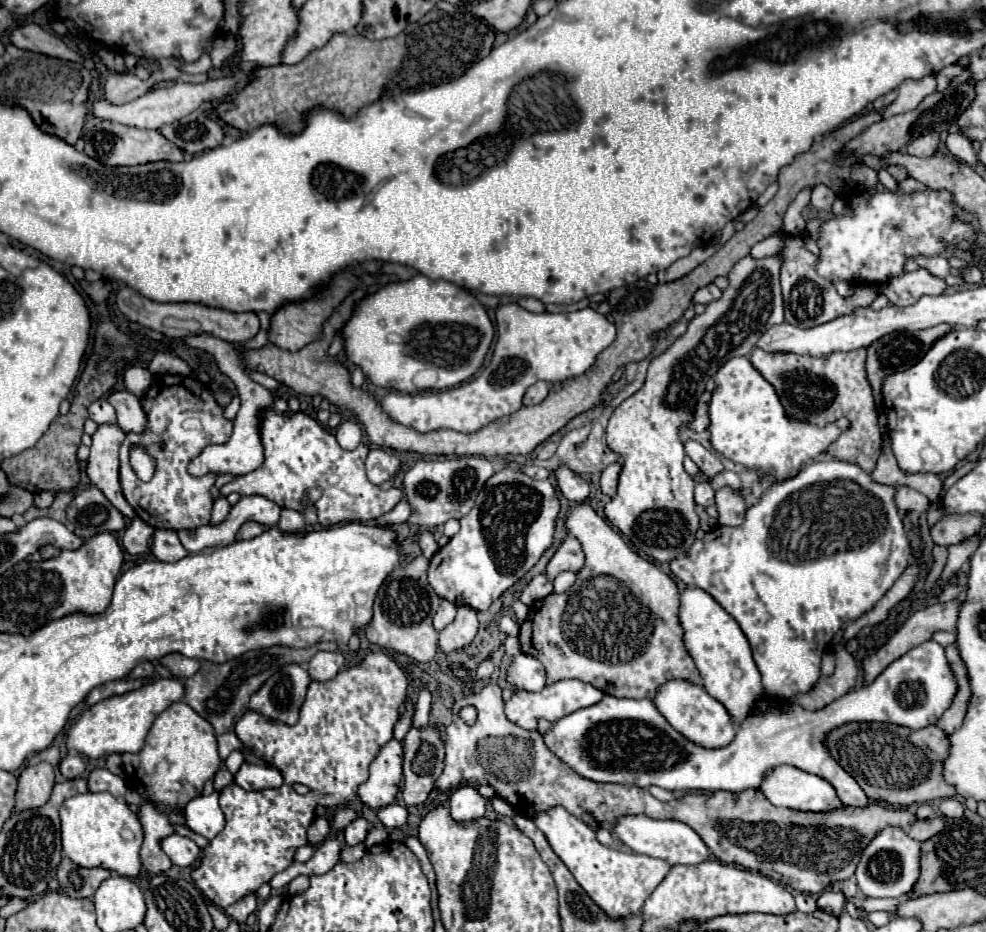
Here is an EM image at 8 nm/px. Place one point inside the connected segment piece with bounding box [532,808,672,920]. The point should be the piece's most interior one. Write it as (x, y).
(618, 882)

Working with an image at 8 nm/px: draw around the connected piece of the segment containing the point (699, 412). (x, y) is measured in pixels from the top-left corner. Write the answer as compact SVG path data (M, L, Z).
M704 392L696 404L696 410L694 410L694 418L688 422L688 428L696 430L696 432L702 432L708 428L710 420L708 420L708 402L710 402L710 394Z

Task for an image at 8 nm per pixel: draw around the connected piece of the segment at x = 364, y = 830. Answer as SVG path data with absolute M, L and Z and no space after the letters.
M356 818L344 830L344 836L346 836L346 844L348 846L356 846L356 844L364 842L366 834L368 834L368 822L366 822L366 818Z

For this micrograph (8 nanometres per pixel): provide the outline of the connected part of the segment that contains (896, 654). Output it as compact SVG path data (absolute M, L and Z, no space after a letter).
M952 600L952 602L944 602L944 604L938 602L938 604L922 606L922 608L918 608L916 612L912 612L912 614L904 620L904 624L898 626L898 628L892 632L890 640L888 640L884 646L880 646L872 656L868 656L868 658L862 660L862 670L864 670L864 680L866 680L866 684L874 682L874 678L878 676L878 672L882 672L888 664L892 664L894 660L898 660L900 656L904 656L910 648L916 648L918 644L930 640L936 630L954 630L954 628L956 628L956 618L958 618L958 606L960 606L960 600Z

